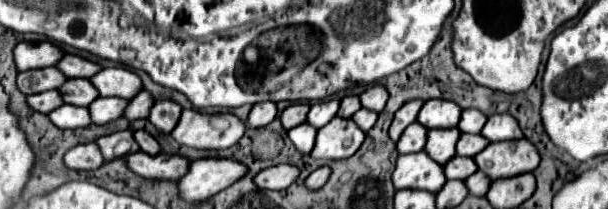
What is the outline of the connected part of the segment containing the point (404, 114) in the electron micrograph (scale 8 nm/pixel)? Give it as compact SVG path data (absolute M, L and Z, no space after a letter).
M418 99L418 101L408 101L408 103L404 103L404 105L398 109L398 113L394 115L394 121L392 121L392 125L390 125L390 139L392 139L394 143L400 139L402 131L404 131L410 123L416 121L416 115L418 115L418 111L420 111L422 105L424 105L424 103Z

